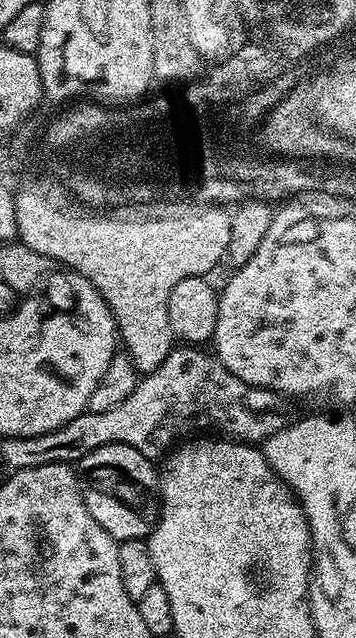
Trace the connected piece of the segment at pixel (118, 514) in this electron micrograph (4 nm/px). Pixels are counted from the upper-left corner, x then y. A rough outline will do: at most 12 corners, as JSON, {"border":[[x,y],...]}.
{"border":[[106,444],[78,461],[89,514],[115,540],[159,520],[156,465]]}

